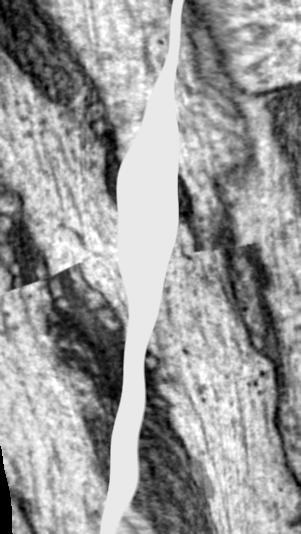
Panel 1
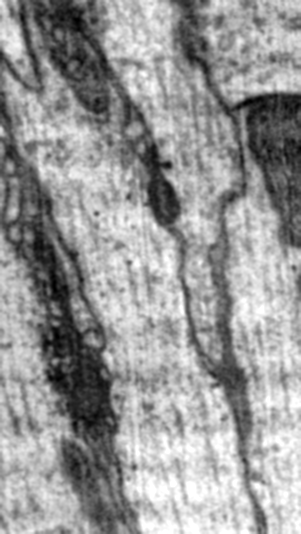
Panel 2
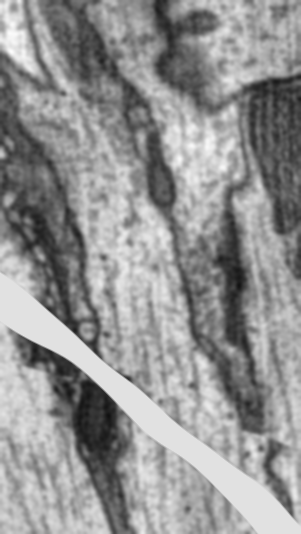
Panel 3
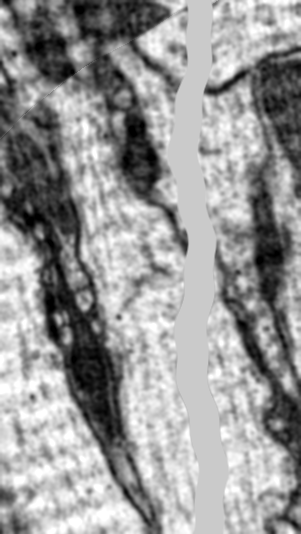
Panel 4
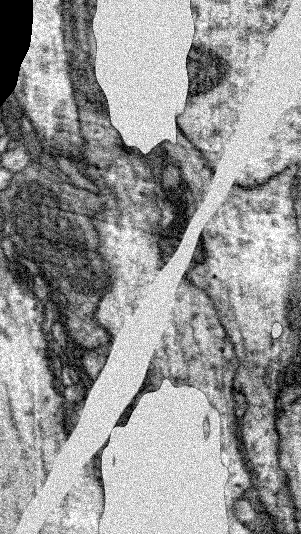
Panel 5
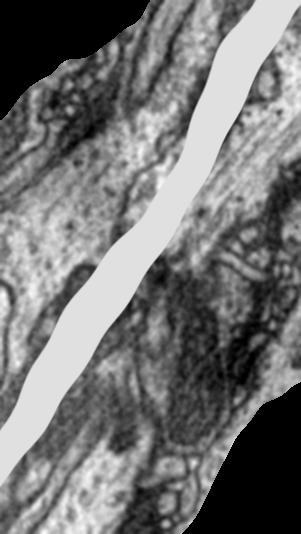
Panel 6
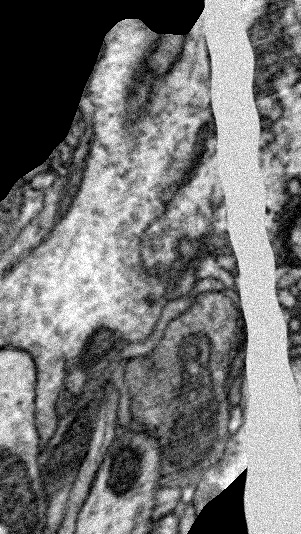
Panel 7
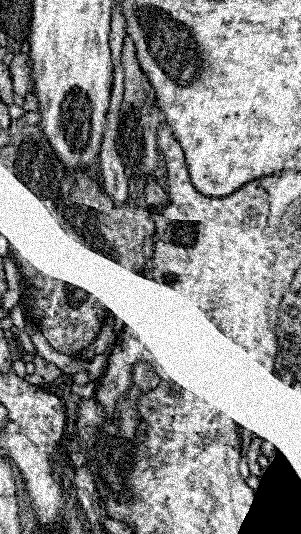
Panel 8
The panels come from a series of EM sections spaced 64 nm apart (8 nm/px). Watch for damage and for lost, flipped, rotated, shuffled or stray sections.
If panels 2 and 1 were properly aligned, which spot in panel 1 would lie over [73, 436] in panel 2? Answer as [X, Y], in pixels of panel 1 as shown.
[104, 419]

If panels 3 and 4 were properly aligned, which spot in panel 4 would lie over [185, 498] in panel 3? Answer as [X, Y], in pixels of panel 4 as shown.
[180, 438]

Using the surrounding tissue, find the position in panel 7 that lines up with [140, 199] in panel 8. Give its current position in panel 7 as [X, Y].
[91, 373]

